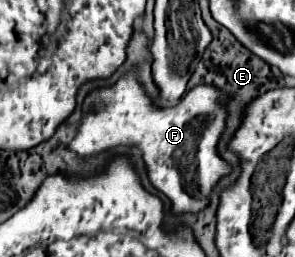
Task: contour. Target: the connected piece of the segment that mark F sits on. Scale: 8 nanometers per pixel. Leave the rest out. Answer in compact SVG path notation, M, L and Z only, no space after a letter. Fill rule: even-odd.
M127 73L113 87L97 89L85 99L83 123L79 135L69 147L79 155L95 155L119 145L139 147L147 163L150 182L171 199L173 213L197 213L209 203L213 185L232 171L229 163L217 155L217 141L225 129L227 117L221 105L225 99L227 95L217 87L201 85L185 93L181 103L175 107L157 109L135 79L135 73ZM95 105L97 113L91 113ZM182 176L189 179L182 183Z

